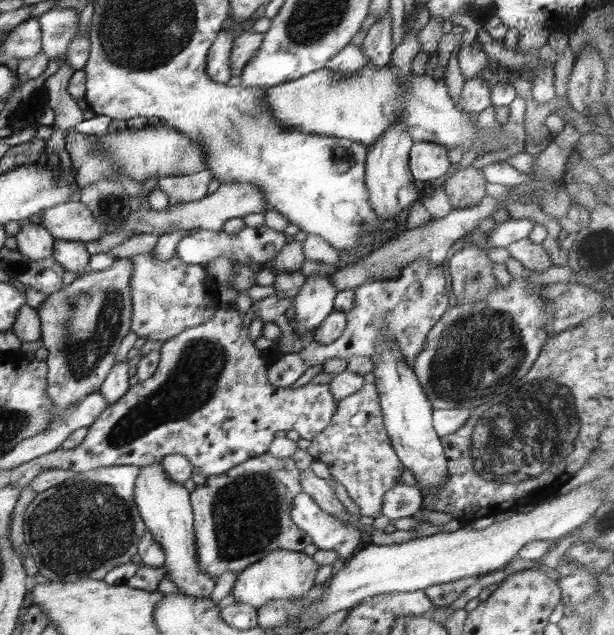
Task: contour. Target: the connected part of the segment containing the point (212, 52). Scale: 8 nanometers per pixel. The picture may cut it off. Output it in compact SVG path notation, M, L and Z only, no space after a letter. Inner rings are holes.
M222 29L214 39L207 54L207 73L216 82L227 83L233 74L231 71L231 50L235 37Z

